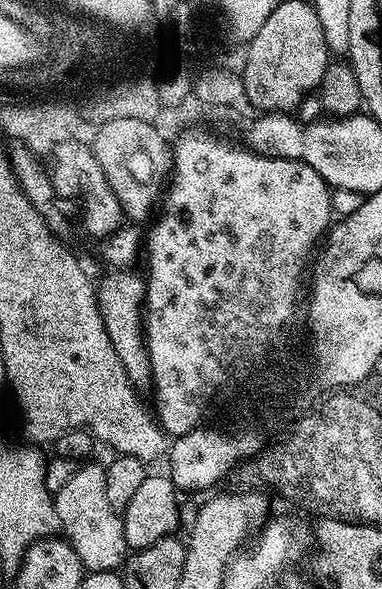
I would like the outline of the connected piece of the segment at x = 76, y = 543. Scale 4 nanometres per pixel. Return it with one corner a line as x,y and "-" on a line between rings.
91,462
80,465
77,473
73,473
73,477
69,477
69,481
65,481
65,485
54,492
55,508
62,534
84,568
91,573
115,571
122,568
129,554
123,516
113,509
113,505
109,505
109,497
105,493
106,470

